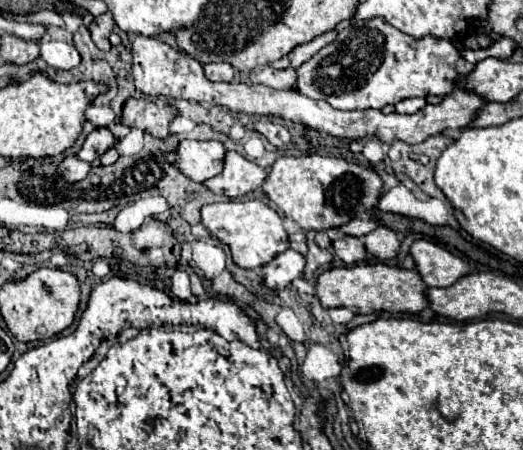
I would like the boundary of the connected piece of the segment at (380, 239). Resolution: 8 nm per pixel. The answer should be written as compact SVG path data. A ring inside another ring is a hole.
M383 225L377 227L375 231L371 231L369 235L365 235L363 243L367 247L367 253L371 253L373 257L383 259L383 261L395 259L401 249L401 241L397 239L397 233Z

